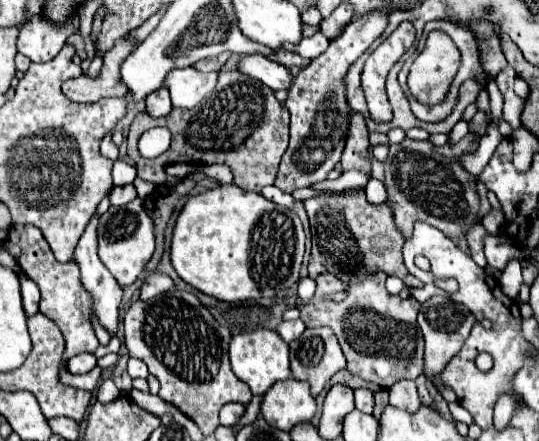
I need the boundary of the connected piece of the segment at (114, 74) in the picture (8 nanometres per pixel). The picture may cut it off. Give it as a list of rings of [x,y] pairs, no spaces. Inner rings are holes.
[[[118,42],[104,54],[104,64],[96,78],[82,74],[76,79],[67,80],[62,85],[64,96],[72,102],[98,102],[100,98],[126,96],[128,90],[120,86],[120,62],[124,62],[128,52],[134,48],[136,46],[132,42]]]

